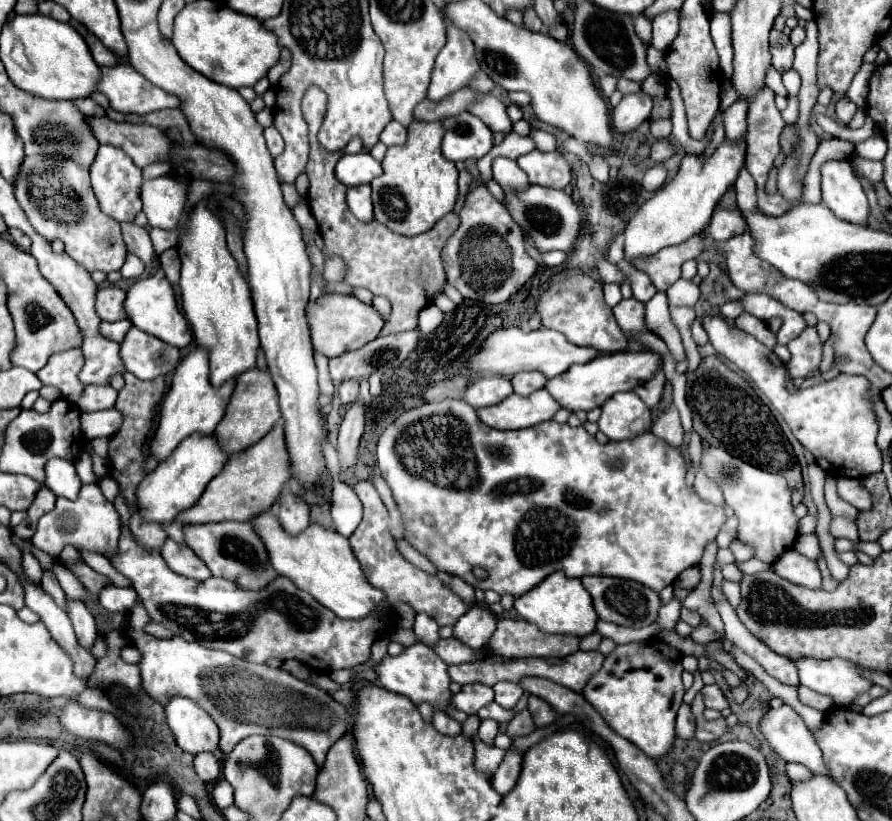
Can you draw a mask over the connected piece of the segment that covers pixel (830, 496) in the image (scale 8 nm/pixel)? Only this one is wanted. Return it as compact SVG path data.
M828 478L826 480L826 506L830 508L830 512L832 512L832 516L850 516L852 520L856 520L856 516L858 516L858 510L854 508L854 506L850 506L848 502L844 502L842 498L838 498L838 494L836 494L836 480L834 478Z

